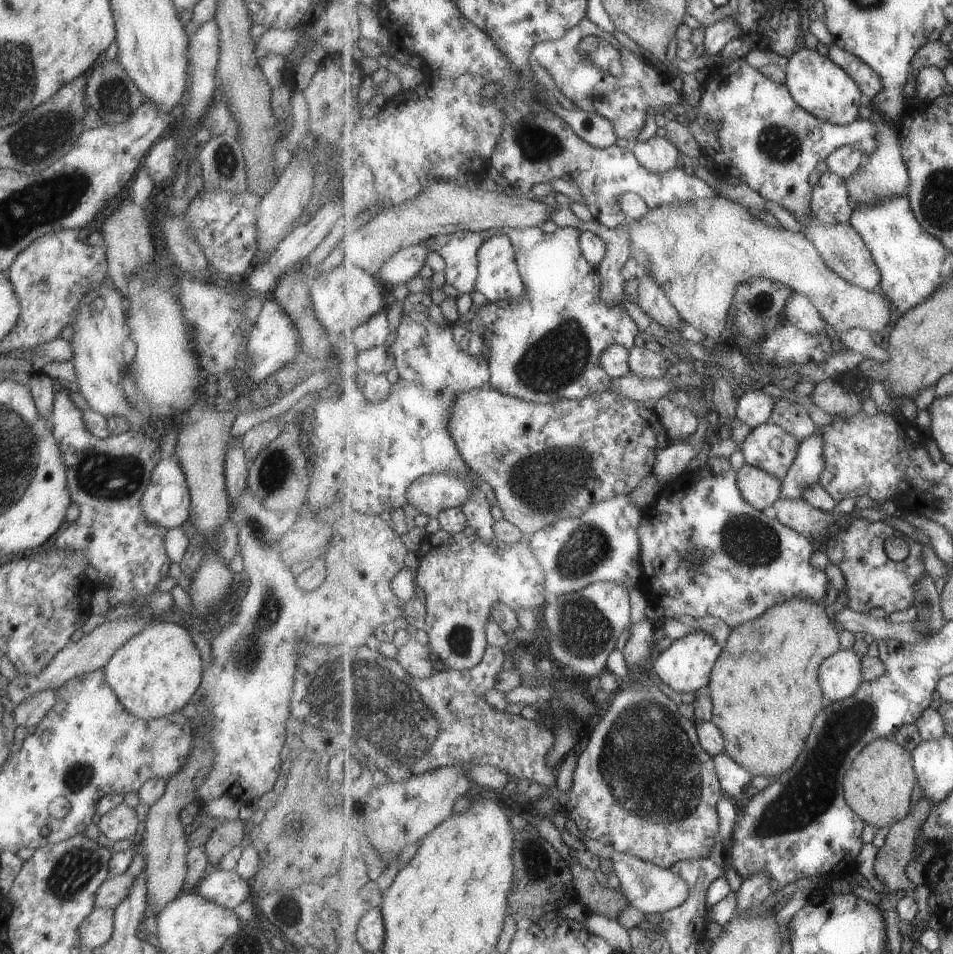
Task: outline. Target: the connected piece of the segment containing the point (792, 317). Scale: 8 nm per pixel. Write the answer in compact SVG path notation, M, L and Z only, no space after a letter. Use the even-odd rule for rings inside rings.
M795 293L795 298L787 302L787 319L807 334L825 332L825 324L828 324L813 302L801 293Z

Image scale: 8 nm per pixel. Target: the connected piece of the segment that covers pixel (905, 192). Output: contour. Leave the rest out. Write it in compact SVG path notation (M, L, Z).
M874 99L869 100L864 111L871 122L875 124L877 148L871 154L867 154L865 162L853 174L853 180L847 180L851 199L855 201L857 206L861 206L861 204L873 206L873 204L883 204L883 202L887 202L889 198L895 198L895 196L909 196L911 176L903 155L899 122L891 120L887 114L883 114L883 108L879 108Z

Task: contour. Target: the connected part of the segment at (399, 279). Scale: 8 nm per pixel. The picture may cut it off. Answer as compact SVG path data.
M424 243L401 248L385 262L378 277L391 285L406 285L411 278L419 275L423 266L426 266L425 262L431 251L432 248Z

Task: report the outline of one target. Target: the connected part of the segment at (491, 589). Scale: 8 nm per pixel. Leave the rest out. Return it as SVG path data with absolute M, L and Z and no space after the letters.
M441 529L435 534L428 534L423 540L421 550L429 550L421 558L417 569L416 581L426 594L427 617L424 631L430 639L430 652L439 658L448 669L466 670L475 668L486 656L490 646L487 638L487 622L492 617L491 608L499 600L510 604L513 608L541 608L549 603L545 590L545 574L531 548L531 535L523 536L523 540L515 544L505 544L495 539L483 542L477 535L465 536L463 532L450 534Z

